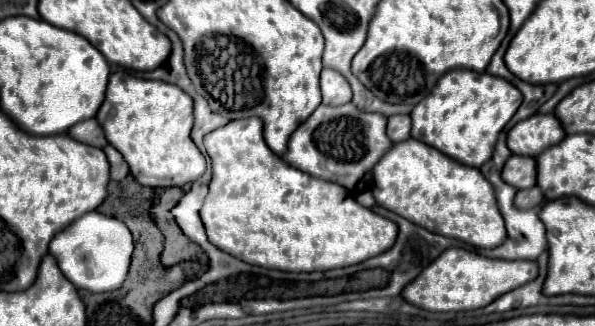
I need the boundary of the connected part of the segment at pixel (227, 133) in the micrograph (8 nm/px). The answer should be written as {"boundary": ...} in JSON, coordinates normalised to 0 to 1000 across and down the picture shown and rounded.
{"boundary":[[[435,359],[388,371],[378,390],[355,402],[341,426],[341,445],[358,506],[358,549],[338,641],[348,727],[371,770],[418,813],[469,831],[553,831],[624,794],[650,770],[667,733],[667,690],[603,629],[580,574],[506,531],[462,475],[442,426],[442,371]]]}

